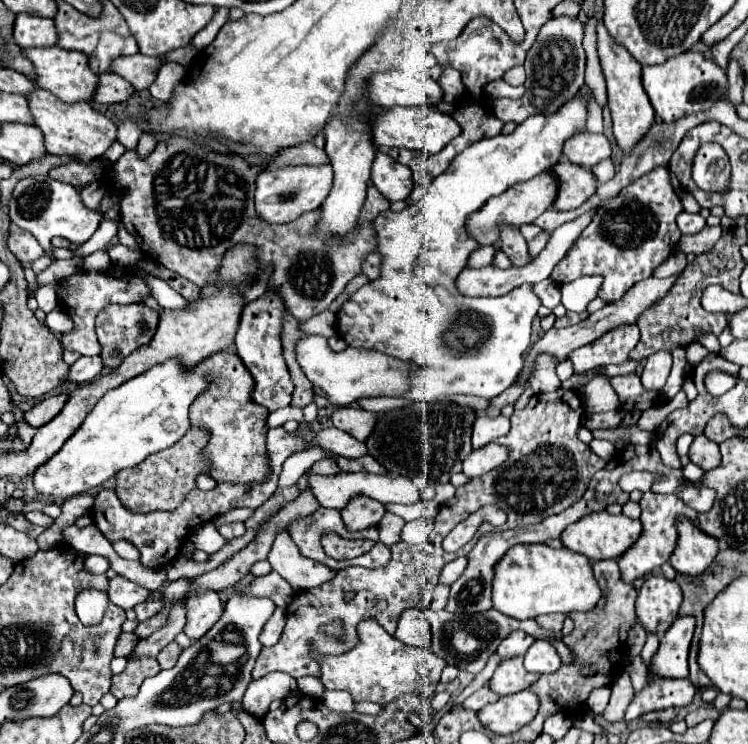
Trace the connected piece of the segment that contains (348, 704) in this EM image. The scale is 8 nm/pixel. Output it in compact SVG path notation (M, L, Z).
M329 692L321 696L321 700L331 708L331 710L341 710L341 712L353 712L353 700L347 692Z

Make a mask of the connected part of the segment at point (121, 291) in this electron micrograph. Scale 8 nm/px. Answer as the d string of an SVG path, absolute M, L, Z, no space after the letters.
M77 272L69 278L69 288L61 296L61 306L67 310L67 314L73 318L75 328L69 334L61 336L61 344L65 350L75 350L79 354L95 356L101 352L101 346L95 336L95 316L109 304L131 304L131 302L143 302L143 298L149 296L149 288L133 274L125 272L121 278L109 278L107 274L89 274L89 272Z

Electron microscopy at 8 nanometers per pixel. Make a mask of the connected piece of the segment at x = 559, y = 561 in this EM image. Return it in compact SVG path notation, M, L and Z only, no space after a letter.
M517 544L493 568L493 608L517 618L535 618L551 612L587 612L601 598L601 590L591 572L591 562L567 548L549 548L547 544Z

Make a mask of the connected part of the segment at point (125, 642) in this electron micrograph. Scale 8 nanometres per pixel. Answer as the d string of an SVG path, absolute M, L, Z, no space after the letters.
M123 632L123 634L117 638L113 656L129 656L129 654L133 652L135 644L137 644L137 636L135 636L135 634L125 634L125 632Z

